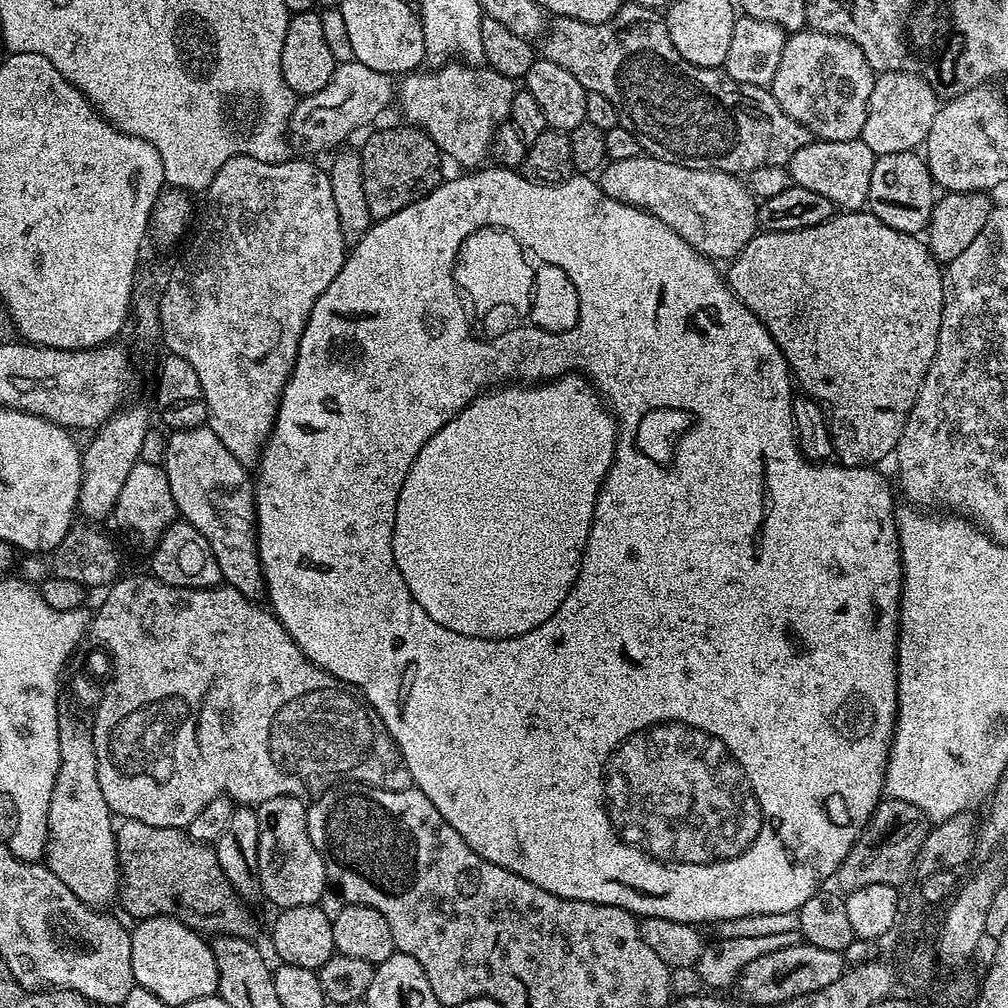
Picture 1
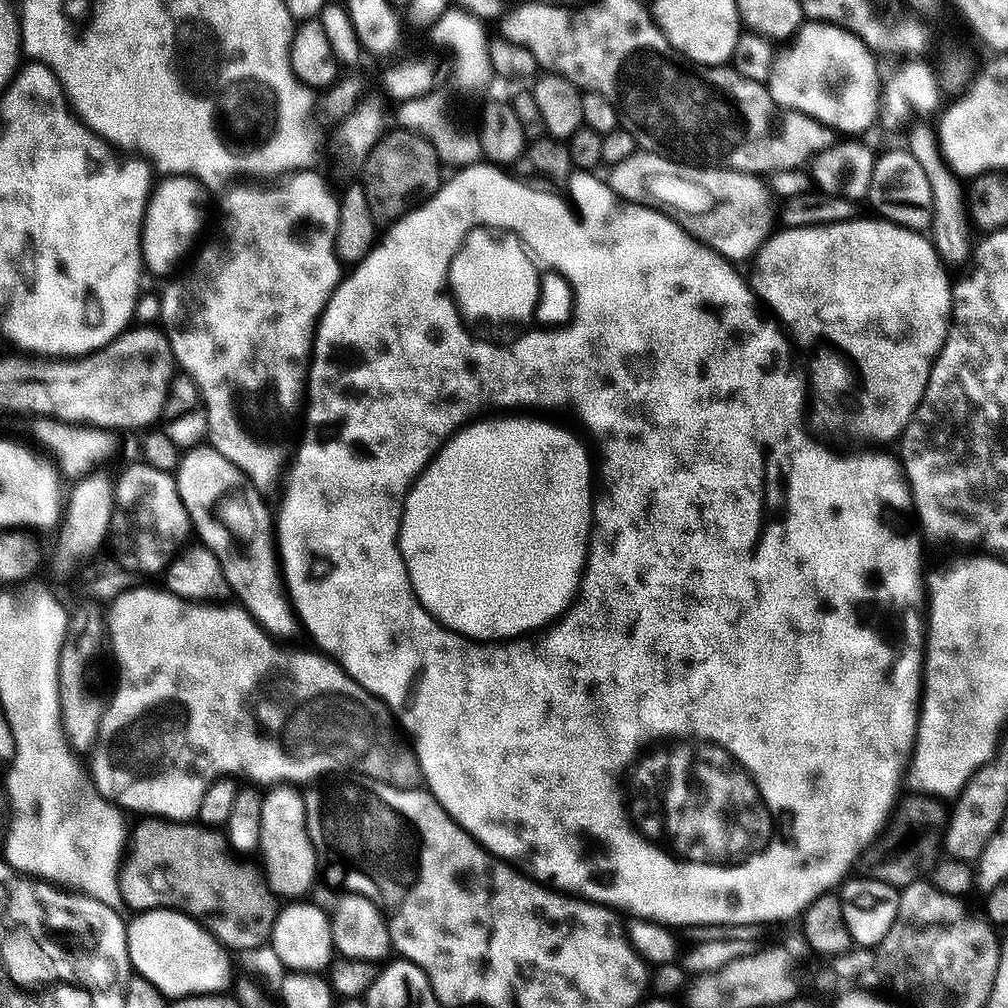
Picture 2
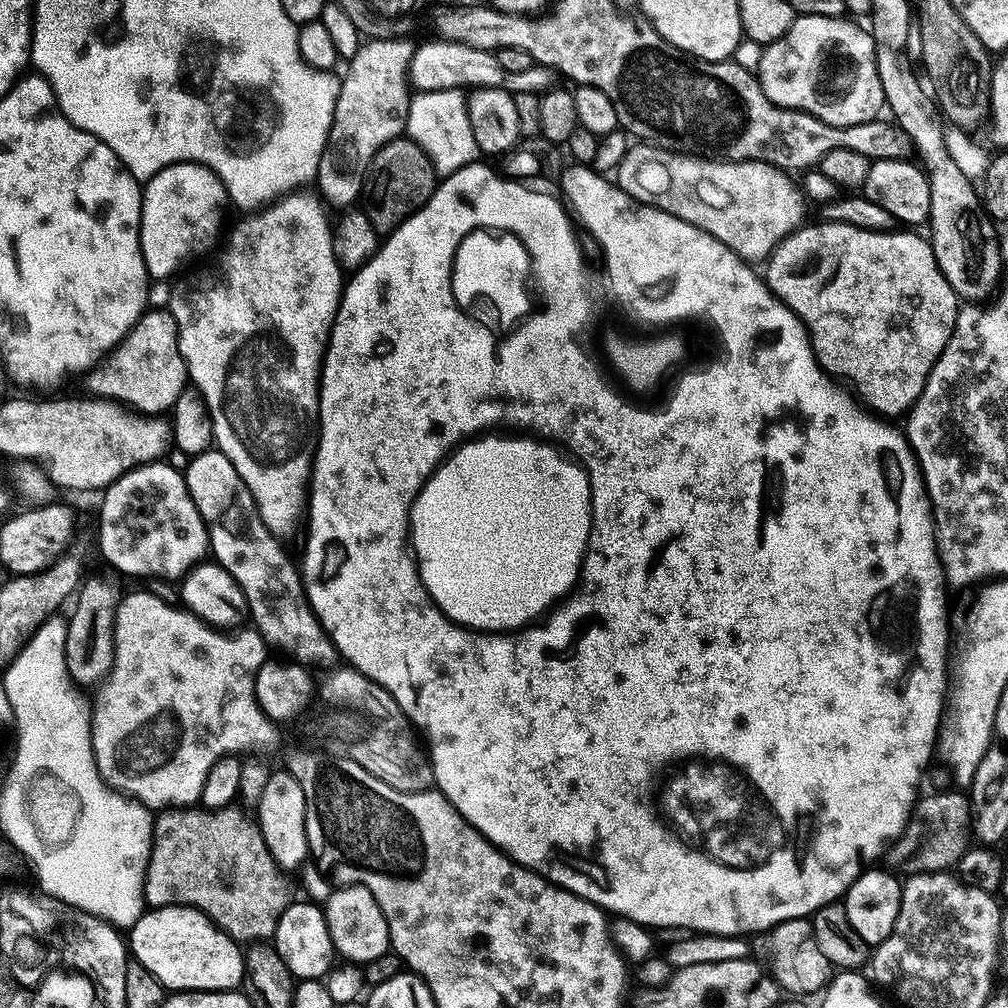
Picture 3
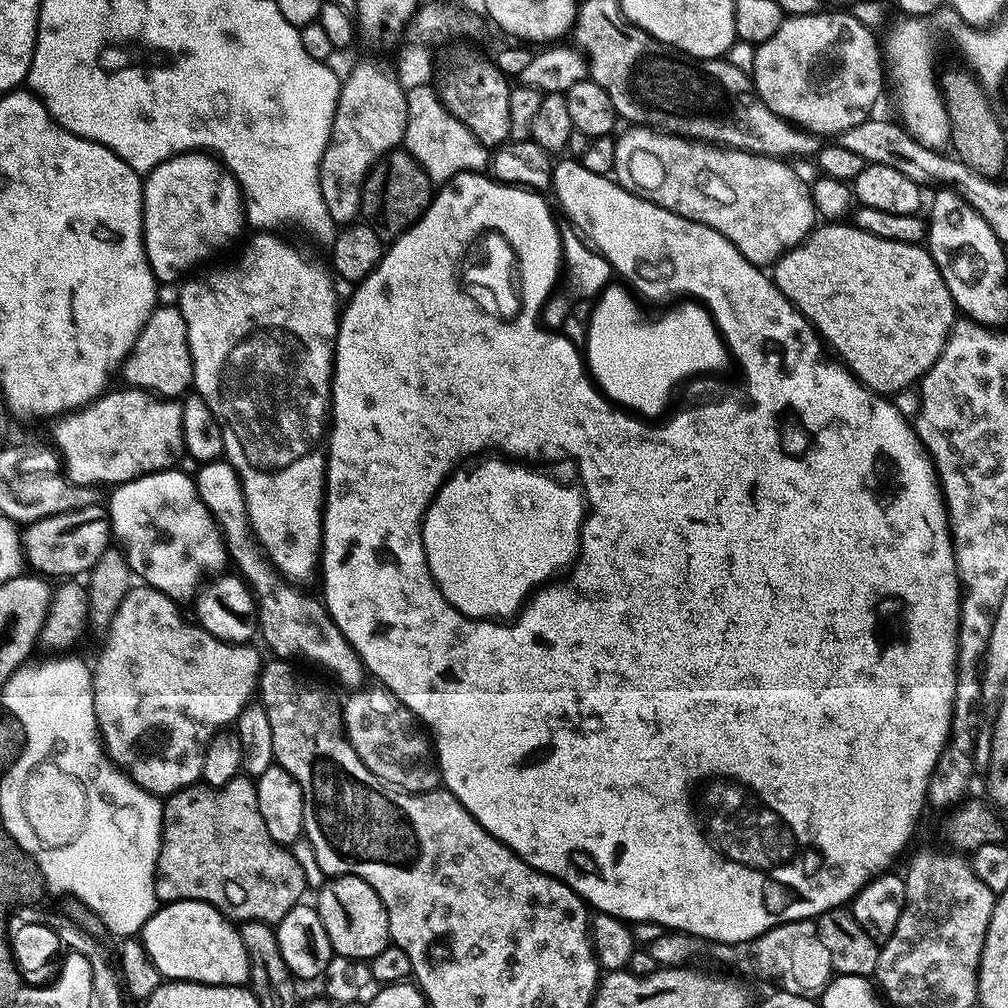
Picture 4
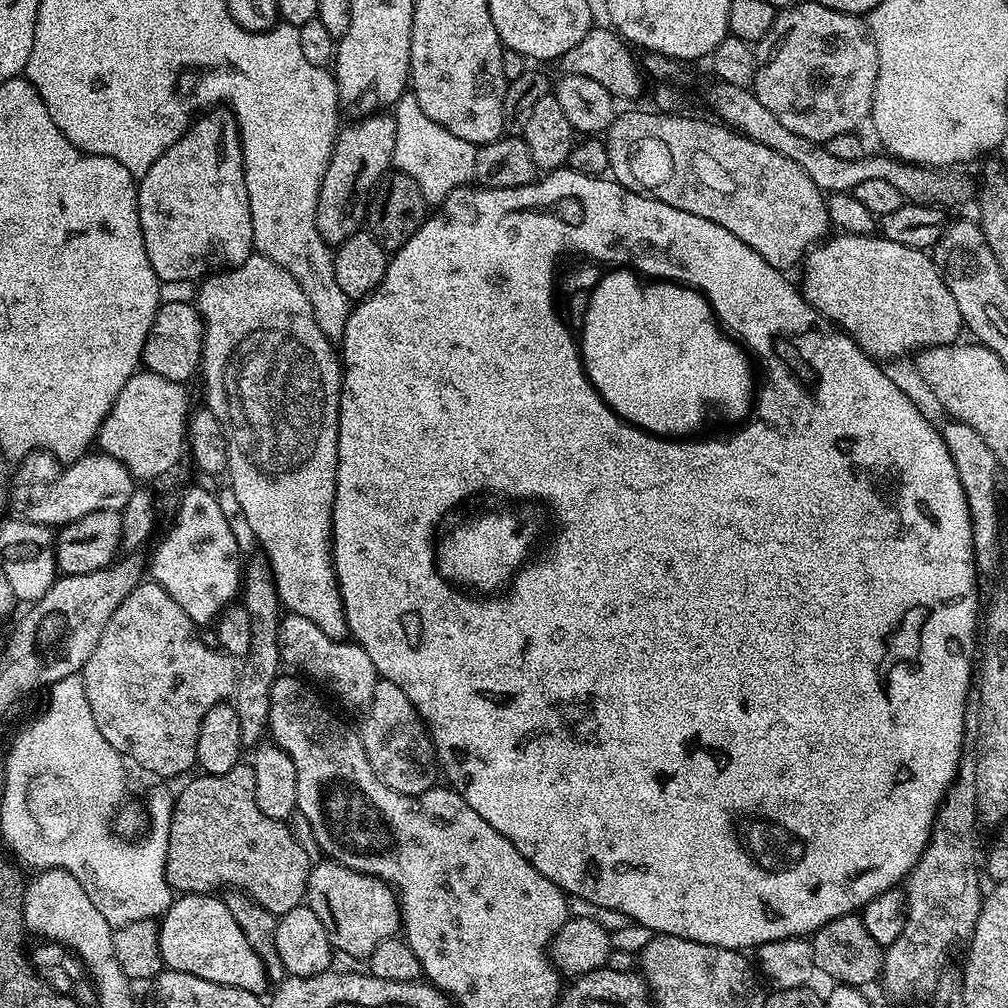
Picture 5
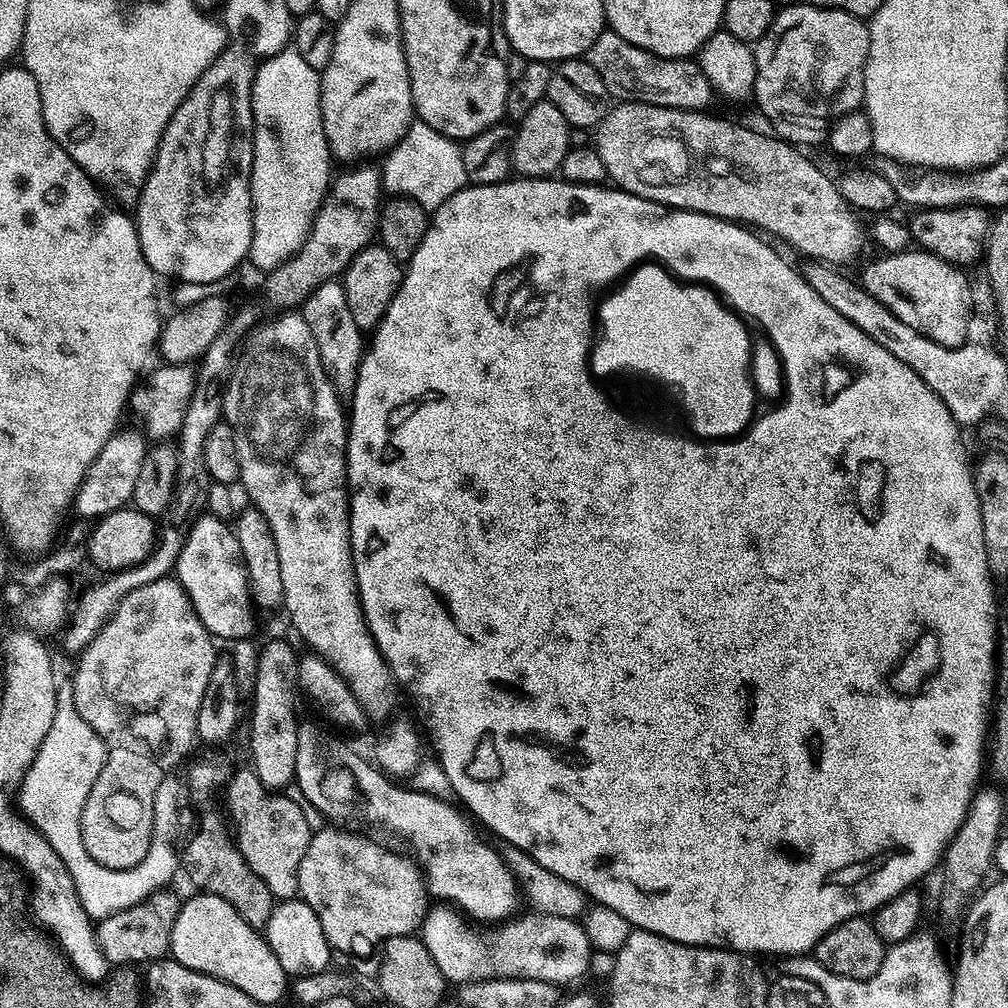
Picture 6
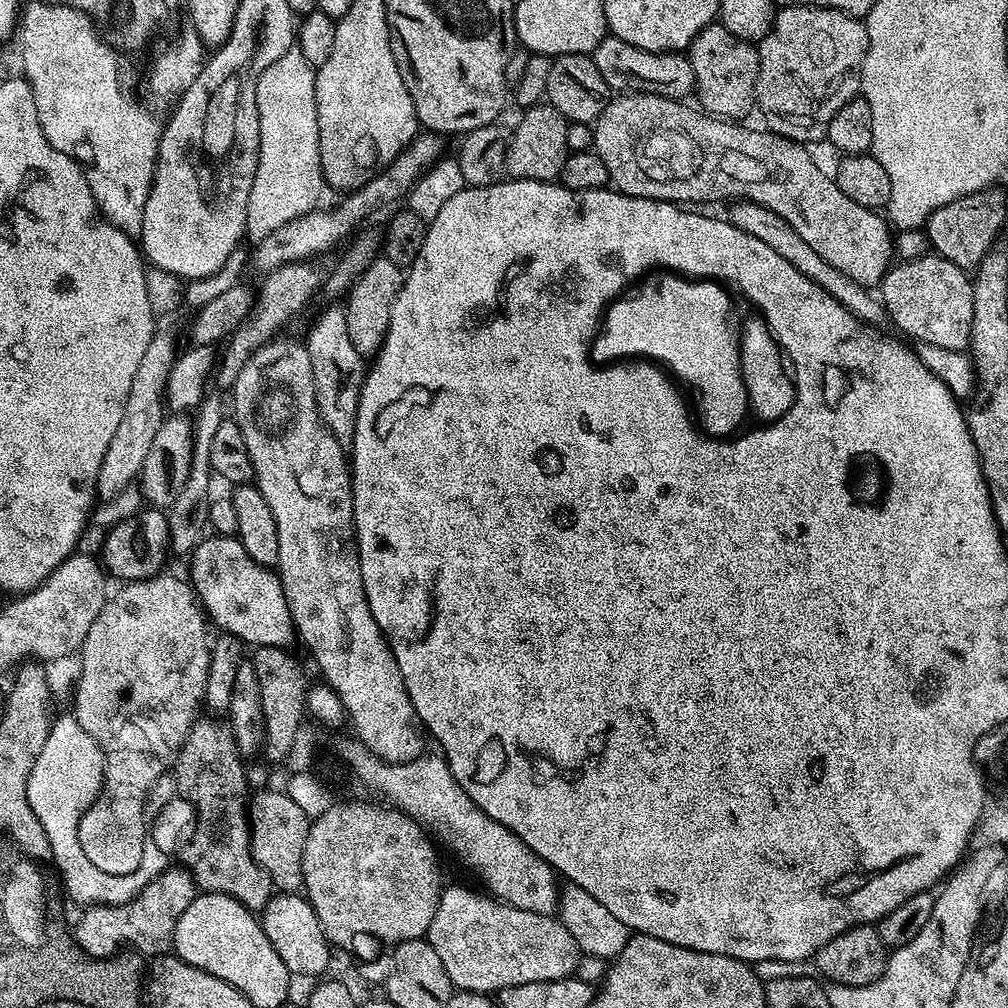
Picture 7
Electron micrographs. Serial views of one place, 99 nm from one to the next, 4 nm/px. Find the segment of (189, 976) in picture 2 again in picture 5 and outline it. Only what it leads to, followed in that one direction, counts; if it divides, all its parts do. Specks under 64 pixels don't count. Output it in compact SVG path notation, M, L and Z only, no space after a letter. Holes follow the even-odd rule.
M180 894L173 899L160 925L160 956L165 969L194 974L210 982L241 988L247 992L263 993L270 981L264 963L250 950L242 926L234 922L234 914L216 894Z

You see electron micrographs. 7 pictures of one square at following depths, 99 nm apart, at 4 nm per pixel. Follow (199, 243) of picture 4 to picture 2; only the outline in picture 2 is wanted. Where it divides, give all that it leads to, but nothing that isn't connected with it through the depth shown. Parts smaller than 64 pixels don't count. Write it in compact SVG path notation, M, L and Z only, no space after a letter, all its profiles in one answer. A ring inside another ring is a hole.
M164 176L153 187L144 211L144 226L140 229L142 264L156 276L167 277L172 267L193 251L192 243L204 228L205 185L192 176Z

